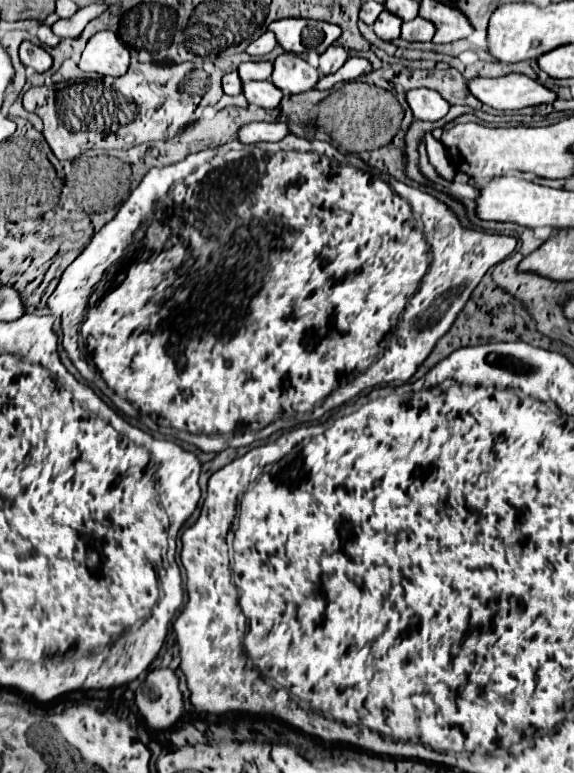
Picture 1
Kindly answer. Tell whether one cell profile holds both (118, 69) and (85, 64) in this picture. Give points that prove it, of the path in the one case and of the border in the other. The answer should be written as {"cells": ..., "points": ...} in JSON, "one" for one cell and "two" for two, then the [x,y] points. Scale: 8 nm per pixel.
{"cells":"one","points":[[101,67]]}

